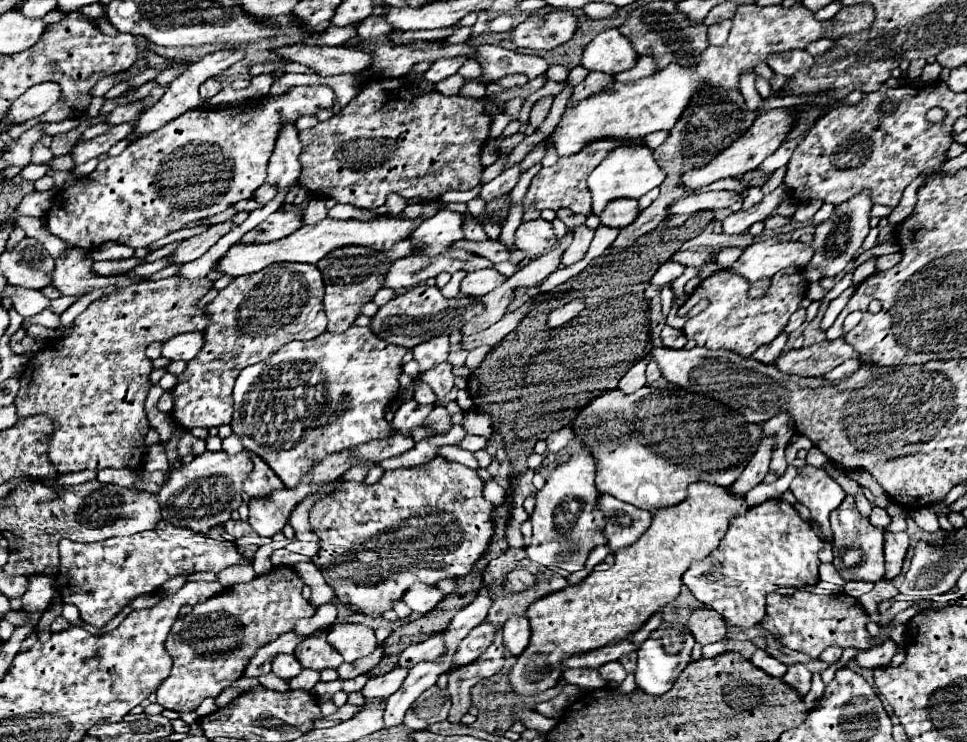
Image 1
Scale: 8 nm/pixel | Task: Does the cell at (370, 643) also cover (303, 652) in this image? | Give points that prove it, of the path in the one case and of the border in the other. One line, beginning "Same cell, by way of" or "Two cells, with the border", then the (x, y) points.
Two cells, with the border (327, 630), (328, 643), (331, 644), (331, 646), (335, 648), (337, 652), (339, 652), (339, 654), (343, 657), (344, 661)

